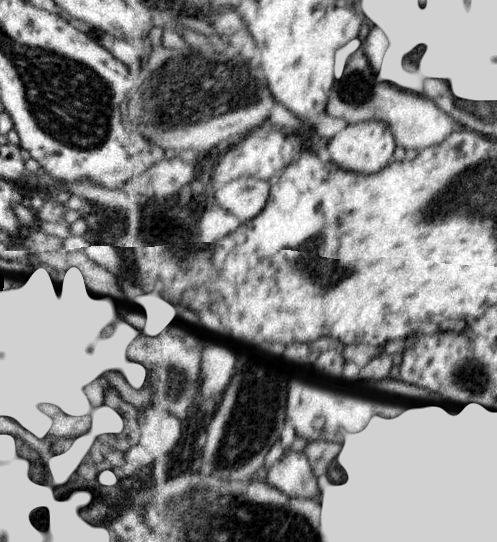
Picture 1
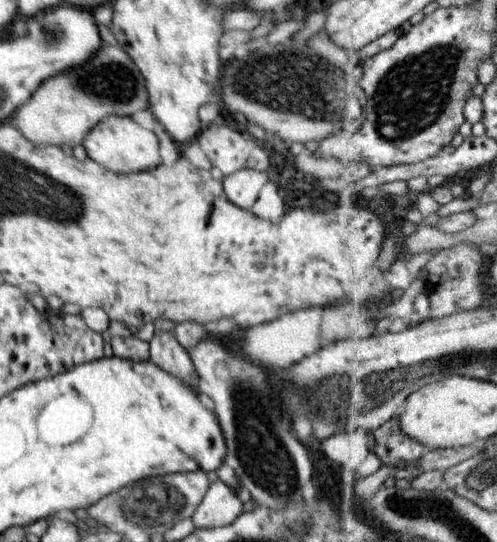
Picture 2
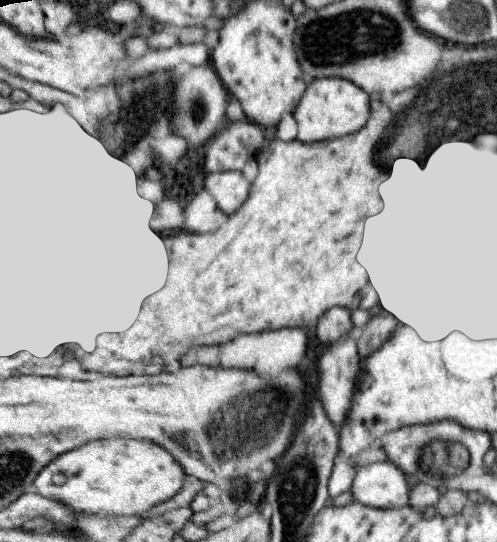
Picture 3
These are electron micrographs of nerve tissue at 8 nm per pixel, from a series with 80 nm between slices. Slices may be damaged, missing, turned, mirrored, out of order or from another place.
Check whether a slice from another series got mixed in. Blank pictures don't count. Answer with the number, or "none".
none

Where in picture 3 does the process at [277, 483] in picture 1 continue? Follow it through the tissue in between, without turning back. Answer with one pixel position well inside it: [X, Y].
[383, 484]

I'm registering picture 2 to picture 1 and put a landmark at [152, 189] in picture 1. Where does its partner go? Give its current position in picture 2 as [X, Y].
[326, 175]

